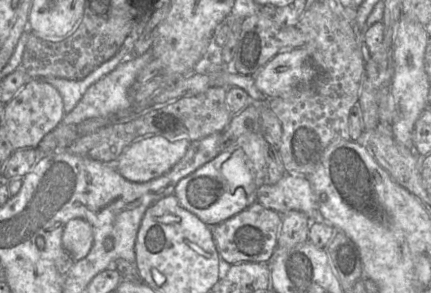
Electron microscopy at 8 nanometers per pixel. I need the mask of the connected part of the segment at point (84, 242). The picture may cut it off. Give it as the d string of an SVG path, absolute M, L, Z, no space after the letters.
M83 218L67 222L62 235L62 245L75 261L87 256L94 243L92 226Z

